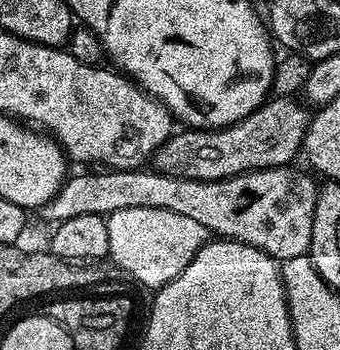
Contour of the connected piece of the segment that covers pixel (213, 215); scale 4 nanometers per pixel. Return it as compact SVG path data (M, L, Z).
M150 167L78 173L75 177L74 174L67 176L56 191L54 198L41 206L40 214L42 213L43 219L50 221L49 223L57 223L76 219L76 215L109 215L128 207L156 207L164 211L176 211L176 215L184 215L187 219L202 224L215 238L248 243L281 263L309 254L312 219L316 211L316 199L320 188L319 182L314 182L315 178L309 172L301 173L300 170L294 168L251 169L249 173L241 173L219 181L197 181L173 177Z

